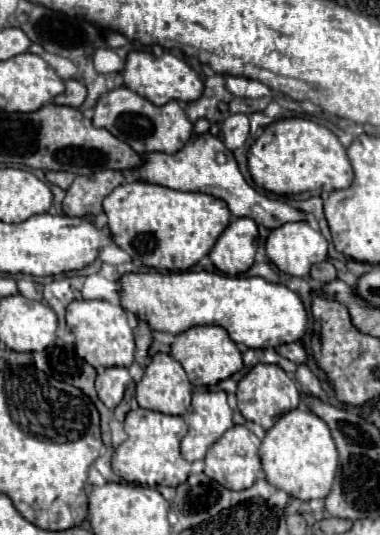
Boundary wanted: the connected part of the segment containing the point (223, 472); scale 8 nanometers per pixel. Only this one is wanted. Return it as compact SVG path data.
M234 425L232 429L228 429L206 453L204 459L204 473L210 479L216 479L220 485L232 489L232 491L242 491L254 485L262 463L258 457L258 449L260 449L260 439L244 425Z

